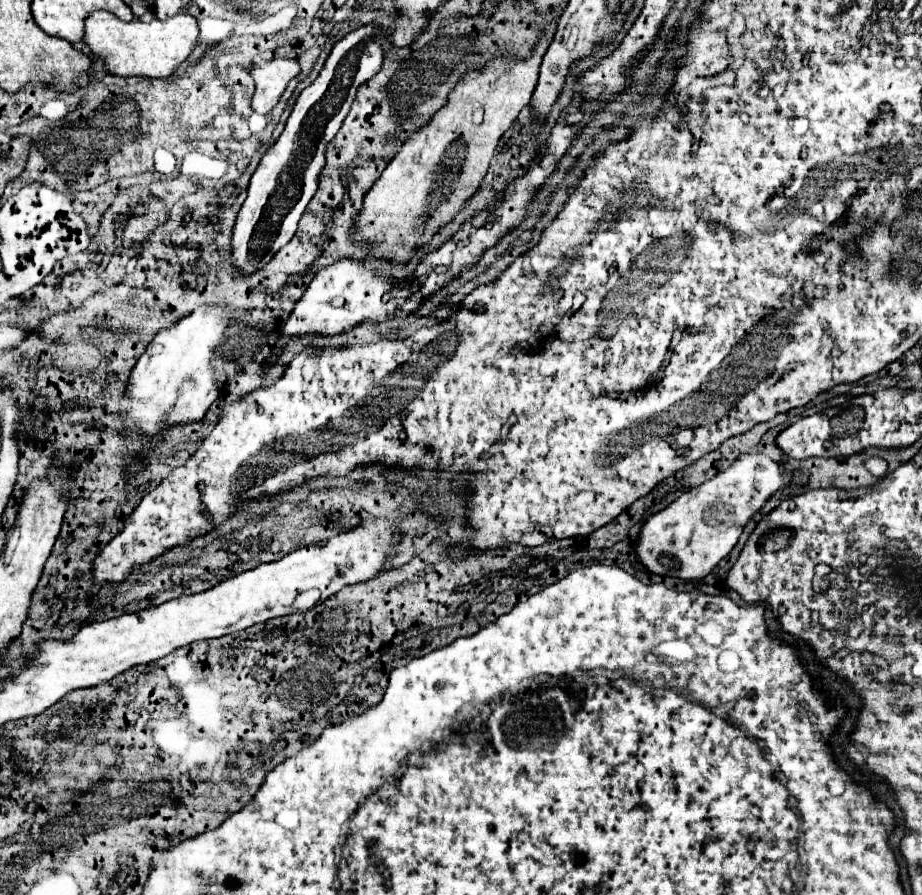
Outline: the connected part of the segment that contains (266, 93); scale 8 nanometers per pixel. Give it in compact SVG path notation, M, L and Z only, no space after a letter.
M274 58L266 66L254 66L252 78L256 82L256 92L252 96L252 110L258 114L268 114L278 98L282 96L286 84L300 72L296 60Z

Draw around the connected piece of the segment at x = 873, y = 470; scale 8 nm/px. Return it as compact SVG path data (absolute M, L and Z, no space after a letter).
M870 456L870 458L864 460L864 464L866 464L866 470L870 470L870 474L874 474L878 478L884 476L886 470L888 470L888 462L884 458L880 458L880 456Z

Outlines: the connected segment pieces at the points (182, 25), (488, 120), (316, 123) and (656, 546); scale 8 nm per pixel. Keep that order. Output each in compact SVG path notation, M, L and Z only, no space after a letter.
M94 10L84 22L84 44L90 52L104 62L104 68L112 76L148 76L168 78L178 64L182 64L198 38L198 22L188 14L176 14L166 20L154 18L152 22L122 22L108 10Z
M556 14L556 18L544 26L532 48L532 56L528 56L526 60L516 58L516 54L502 54L488 60L480 70L464 72L464 76L448 94L446 104L424 126L420 126L416 132L412 132L406 138L400 152L392 158L392 162L386 166L382 176L364 196L364 206L356 220L356 232L354 232L356 242L372 244L376 248L376 258L408 262L414 256L416 248L426 244L432 238L432 234L436 234L442 224L450 222L454 214L460 210L460 206L474 196L478 184L482 182L488 170L492 152L500 136L510 128L510 124L516 120L520 110L526 104L530 104L532 92L538 82L542 56L546 54L548 46L554 40L558 18L560 14Z
M378 20L358 26L334 44L320 76L296 98L282 134L262 156L250 180L248 198L236 220L236 230L232 234L232 262L244 274L264 268L268 260L292 240L298 220L316 192L326 144L334 138L350 112L358 86L382 70L386 40L388 32Z
M760 452L742 454L730 468L684 492L668 508L646 520L636 548L640 562L660 576L674 576L682 580L708 576L712 568L730 554L754 512L786 484L788 480L782 464Z

